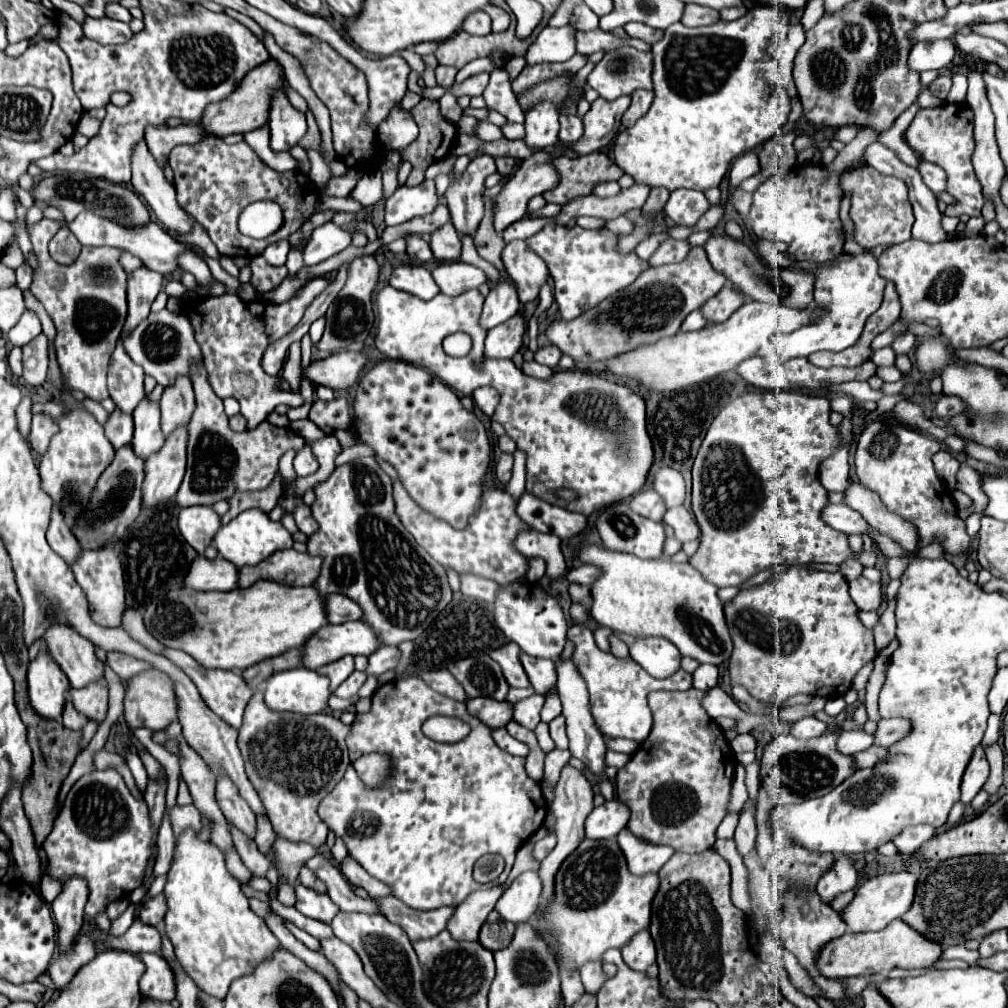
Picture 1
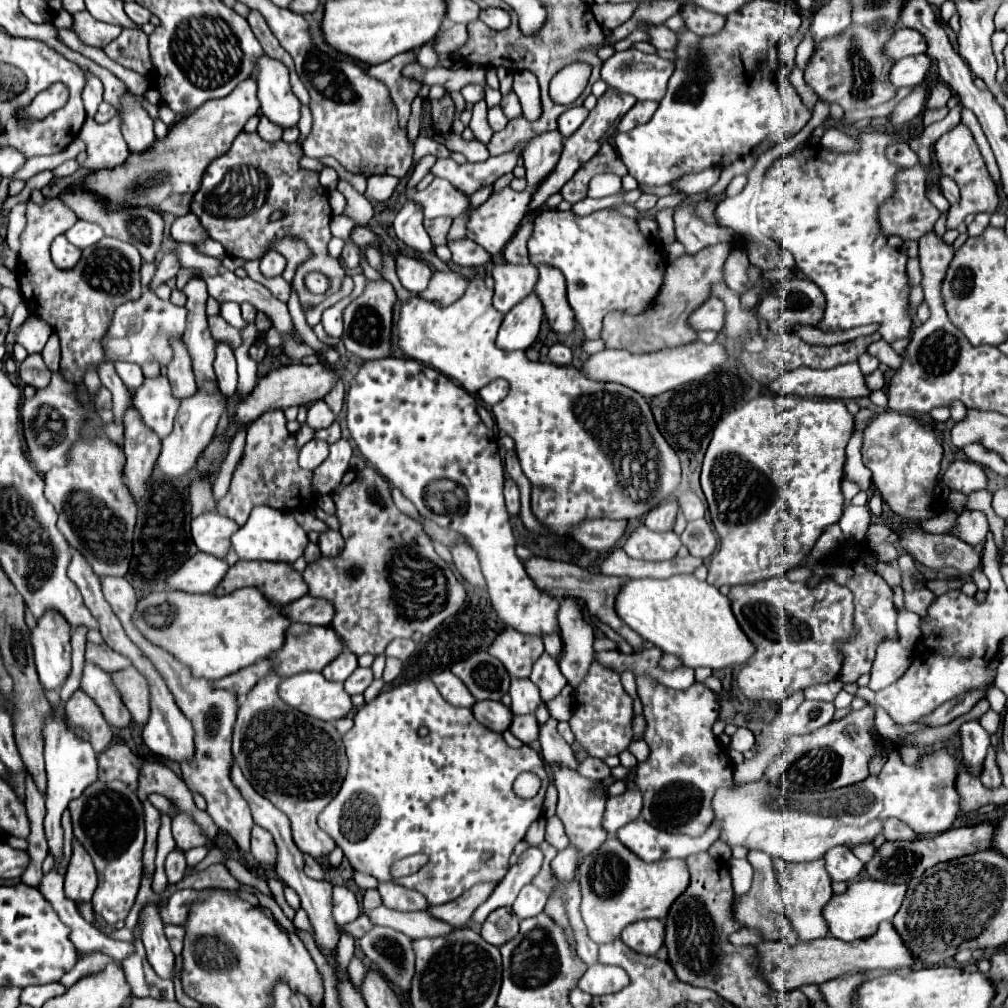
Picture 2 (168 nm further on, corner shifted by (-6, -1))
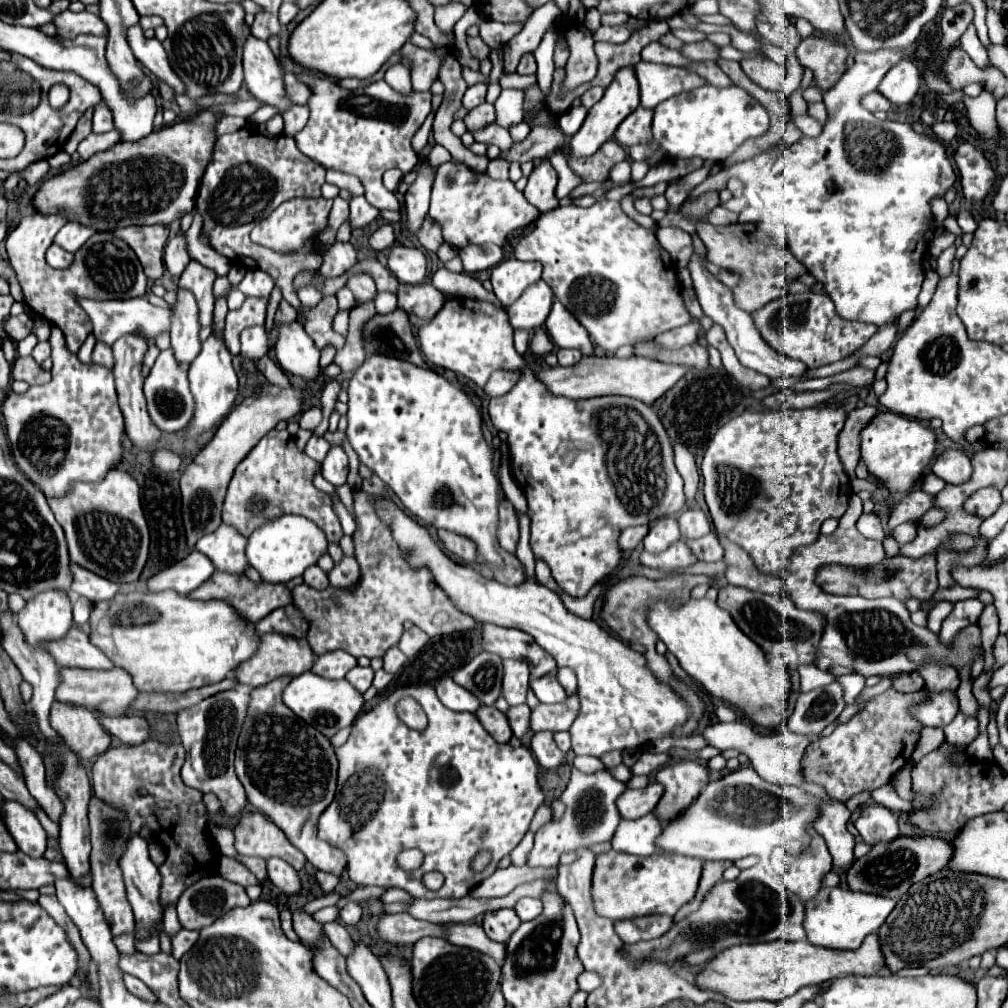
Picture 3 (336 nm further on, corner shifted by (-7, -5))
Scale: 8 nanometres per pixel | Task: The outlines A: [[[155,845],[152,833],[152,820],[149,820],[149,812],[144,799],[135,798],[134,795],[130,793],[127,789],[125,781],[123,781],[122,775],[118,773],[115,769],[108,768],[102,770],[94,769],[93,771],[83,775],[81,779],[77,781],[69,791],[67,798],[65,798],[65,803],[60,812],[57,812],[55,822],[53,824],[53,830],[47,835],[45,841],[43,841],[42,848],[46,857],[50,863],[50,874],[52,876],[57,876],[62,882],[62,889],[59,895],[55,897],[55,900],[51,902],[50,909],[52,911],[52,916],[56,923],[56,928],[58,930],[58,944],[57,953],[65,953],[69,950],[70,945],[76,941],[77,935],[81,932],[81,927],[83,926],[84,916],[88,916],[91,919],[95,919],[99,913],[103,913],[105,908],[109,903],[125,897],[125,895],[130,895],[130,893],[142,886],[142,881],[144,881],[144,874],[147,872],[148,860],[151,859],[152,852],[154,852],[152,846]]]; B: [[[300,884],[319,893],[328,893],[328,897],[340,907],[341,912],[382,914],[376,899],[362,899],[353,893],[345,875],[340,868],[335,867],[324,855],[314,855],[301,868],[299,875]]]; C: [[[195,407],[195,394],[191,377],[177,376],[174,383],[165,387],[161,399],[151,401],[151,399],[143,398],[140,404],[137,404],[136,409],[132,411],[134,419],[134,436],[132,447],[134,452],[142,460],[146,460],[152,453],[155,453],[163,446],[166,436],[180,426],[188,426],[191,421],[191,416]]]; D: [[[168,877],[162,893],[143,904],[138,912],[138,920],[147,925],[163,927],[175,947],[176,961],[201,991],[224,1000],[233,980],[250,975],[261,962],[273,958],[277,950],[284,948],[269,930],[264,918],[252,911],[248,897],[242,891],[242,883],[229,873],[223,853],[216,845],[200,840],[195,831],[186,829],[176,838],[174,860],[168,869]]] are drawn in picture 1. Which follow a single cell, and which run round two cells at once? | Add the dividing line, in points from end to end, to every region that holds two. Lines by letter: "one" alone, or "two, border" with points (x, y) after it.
A: two, border (62, 882), (72, 875), (81, 875), (83, 877), (89, 890), (83, 910), (84, 915)
B: two, border (304, 867), (310, 868), (320, 878), (325, 885), (326, 892)
C: two, border (159, 402), (160, 428), (165, 436)
D: two, border (162, 891), (167, 907), (163, 917), (163, 926)

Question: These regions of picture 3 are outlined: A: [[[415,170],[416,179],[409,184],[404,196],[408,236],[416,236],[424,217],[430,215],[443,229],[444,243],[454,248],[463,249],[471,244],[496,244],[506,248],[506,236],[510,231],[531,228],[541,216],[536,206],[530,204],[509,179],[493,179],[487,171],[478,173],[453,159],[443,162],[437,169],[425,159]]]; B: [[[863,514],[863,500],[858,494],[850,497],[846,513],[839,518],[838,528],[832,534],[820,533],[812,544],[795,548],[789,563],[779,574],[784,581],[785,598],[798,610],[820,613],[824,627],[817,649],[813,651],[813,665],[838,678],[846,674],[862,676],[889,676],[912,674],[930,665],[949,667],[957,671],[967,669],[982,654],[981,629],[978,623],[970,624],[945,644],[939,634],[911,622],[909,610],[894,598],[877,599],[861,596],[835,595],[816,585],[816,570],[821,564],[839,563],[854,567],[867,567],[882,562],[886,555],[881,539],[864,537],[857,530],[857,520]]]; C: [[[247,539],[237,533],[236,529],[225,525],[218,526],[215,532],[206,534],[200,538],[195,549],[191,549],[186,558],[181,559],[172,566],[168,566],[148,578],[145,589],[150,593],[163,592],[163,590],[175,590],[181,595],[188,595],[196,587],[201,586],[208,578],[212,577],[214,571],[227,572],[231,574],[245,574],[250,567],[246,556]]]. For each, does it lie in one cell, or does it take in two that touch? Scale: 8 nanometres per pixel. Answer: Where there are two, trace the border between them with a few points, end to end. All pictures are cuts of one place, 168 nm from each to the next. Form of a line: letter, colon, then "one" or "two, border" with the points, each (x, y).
A: two, border (435, 169), (428, 194), (428, 214)
B: one
C: two, border (195, 549), (200, 551), (211, 562), (215, 570)

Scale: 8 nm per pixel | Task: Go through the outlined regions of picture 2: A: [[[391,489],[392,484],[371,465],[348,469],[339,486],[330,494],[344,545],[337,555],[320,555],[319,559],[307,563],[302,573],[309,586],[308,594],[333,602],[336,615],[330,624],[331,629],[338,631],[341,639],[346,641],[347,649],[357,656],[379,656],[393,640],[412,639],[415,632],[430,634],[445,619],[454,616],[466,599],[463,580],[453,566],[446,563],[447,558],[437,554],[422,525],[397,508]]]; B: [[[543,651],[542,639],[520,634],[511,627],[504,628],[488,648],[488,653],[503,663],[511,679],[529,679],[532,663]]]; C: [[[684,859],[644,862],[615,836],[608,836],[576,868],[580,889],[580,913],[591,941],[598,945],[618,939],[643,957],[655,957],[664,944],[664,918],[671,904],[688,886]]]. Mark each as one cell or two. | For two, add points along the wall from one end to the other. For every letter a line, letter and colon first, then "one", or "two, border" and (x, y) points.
A: one
B: one
C: two, border (663, 921), (656, 918), (634, 921), (621, 932), (620, 938)

